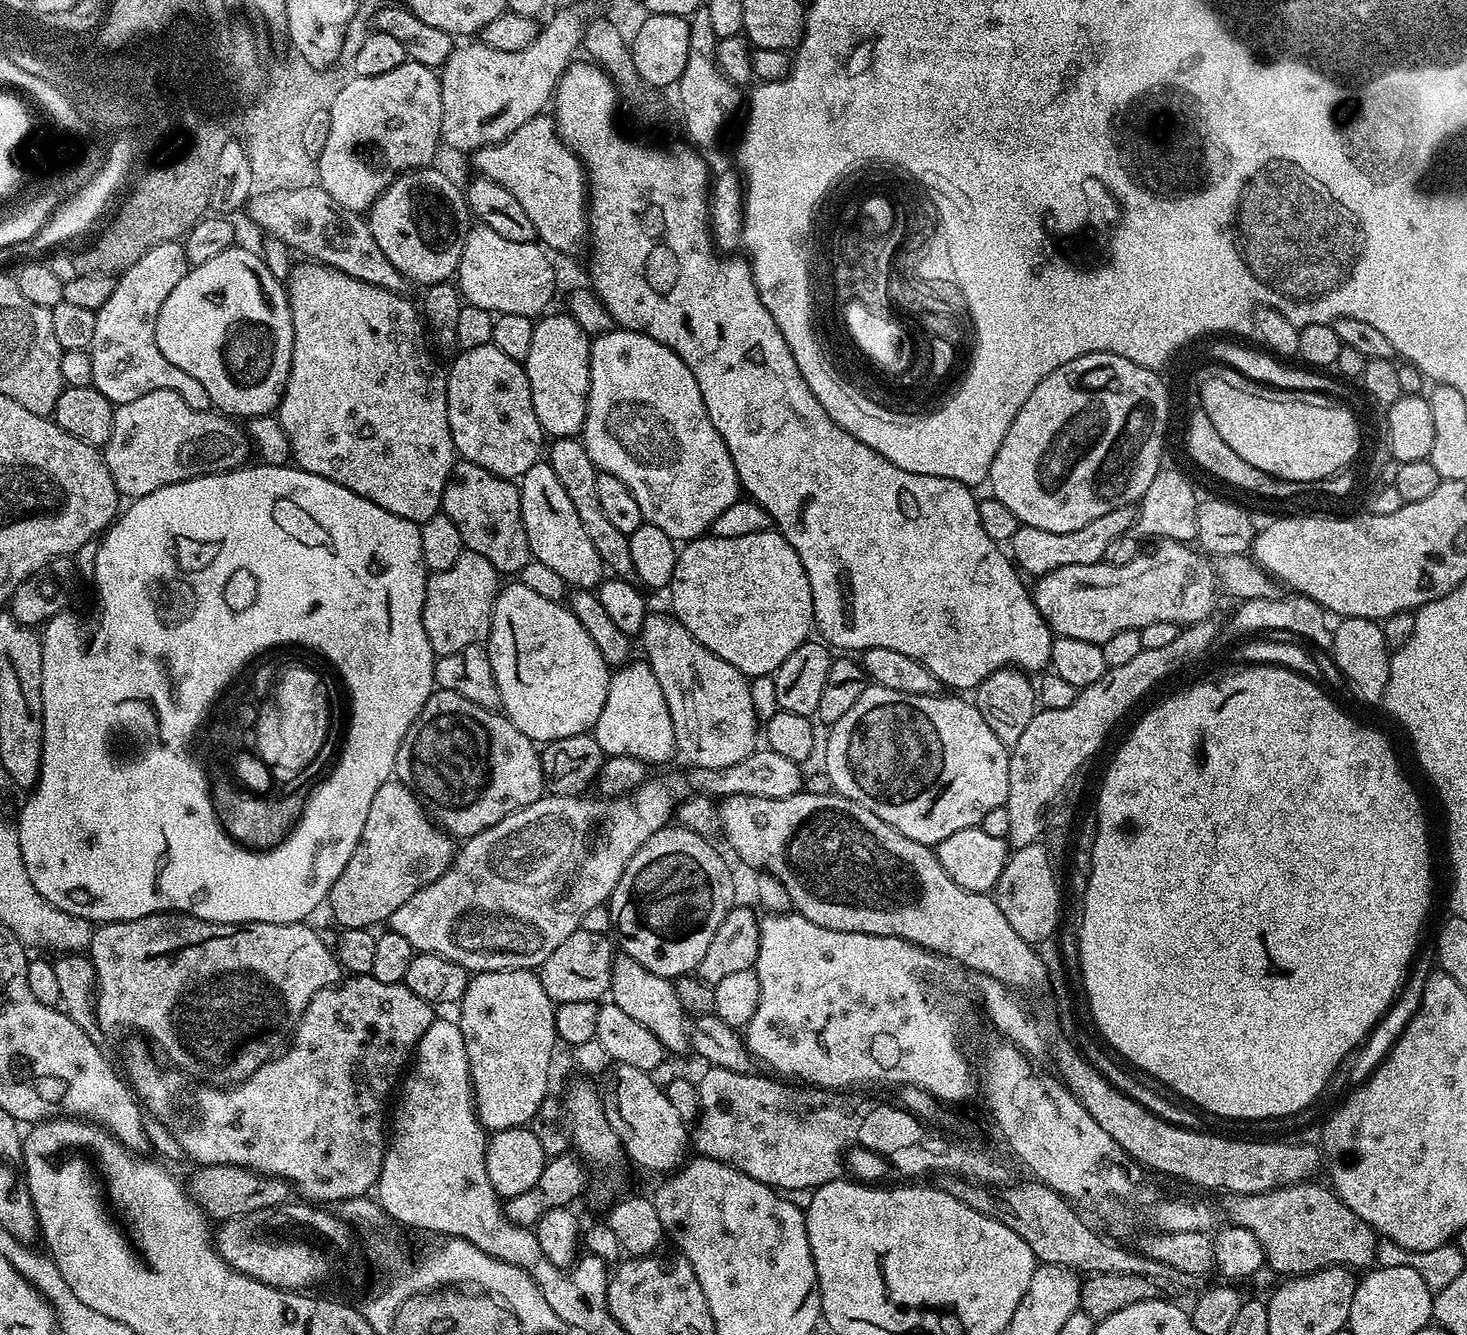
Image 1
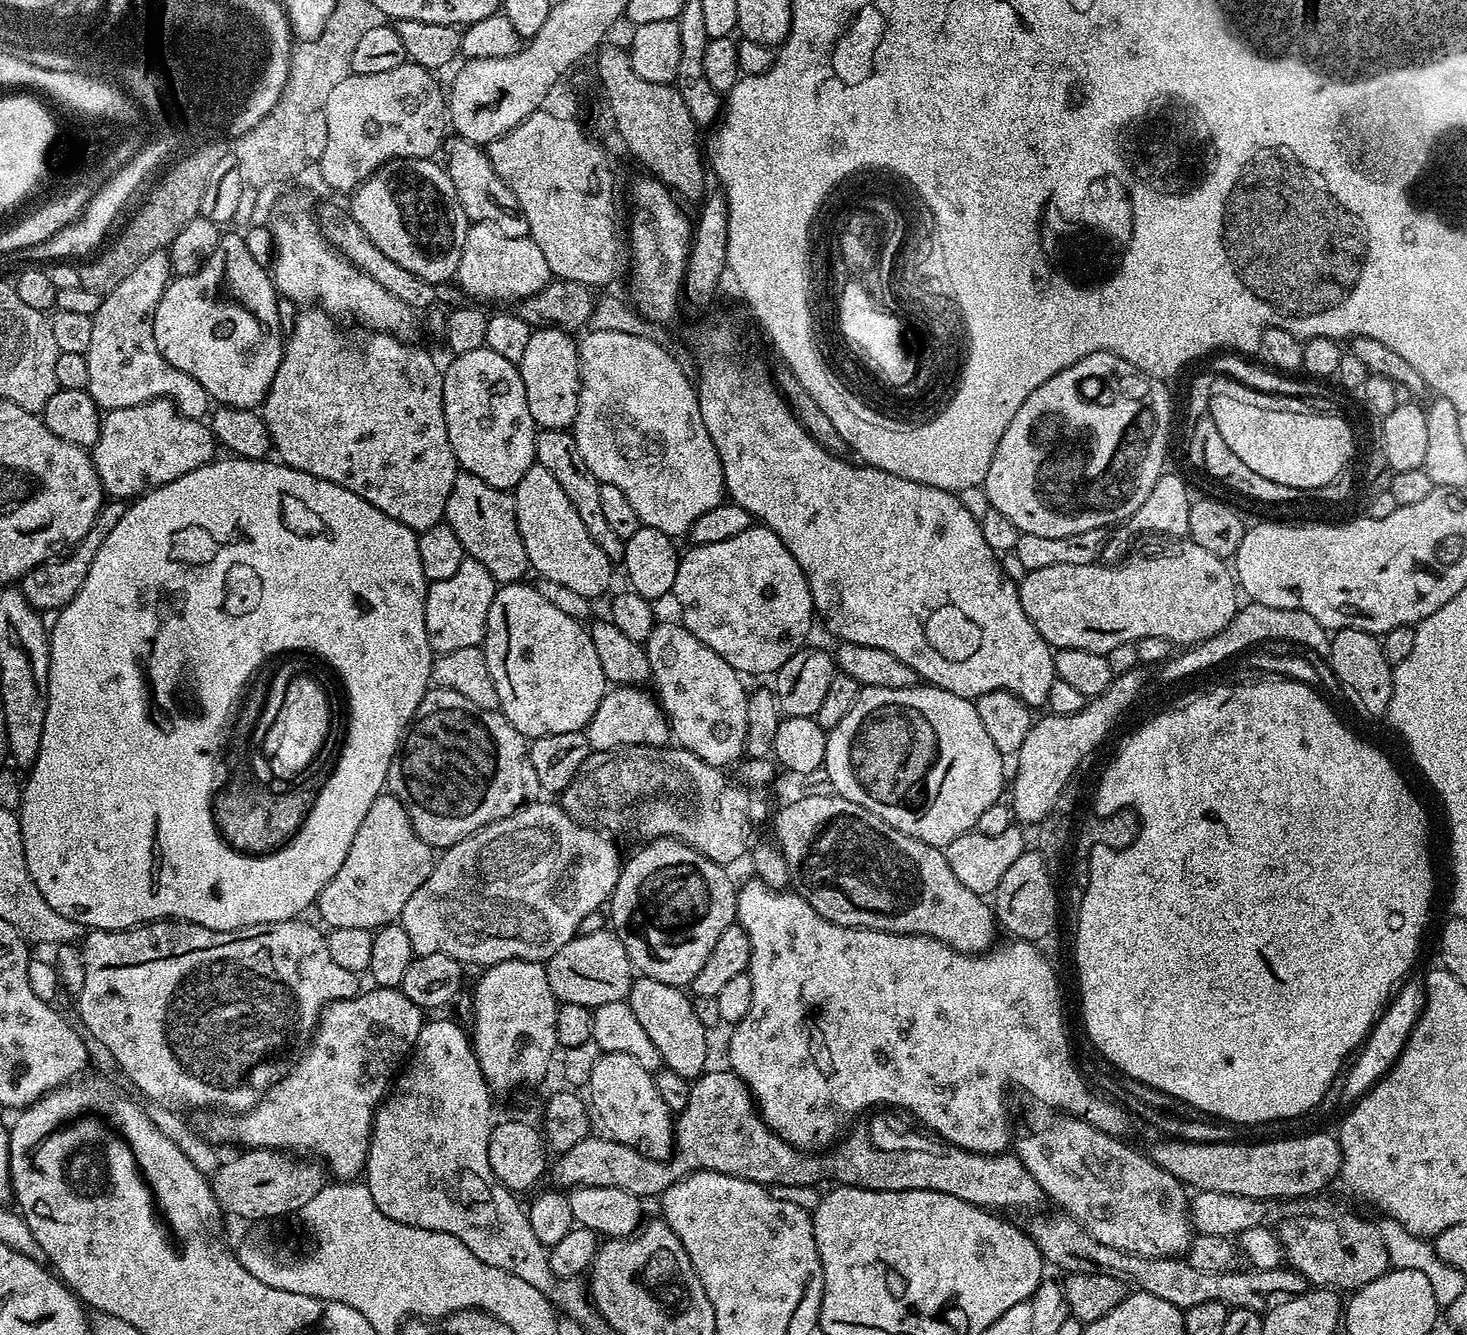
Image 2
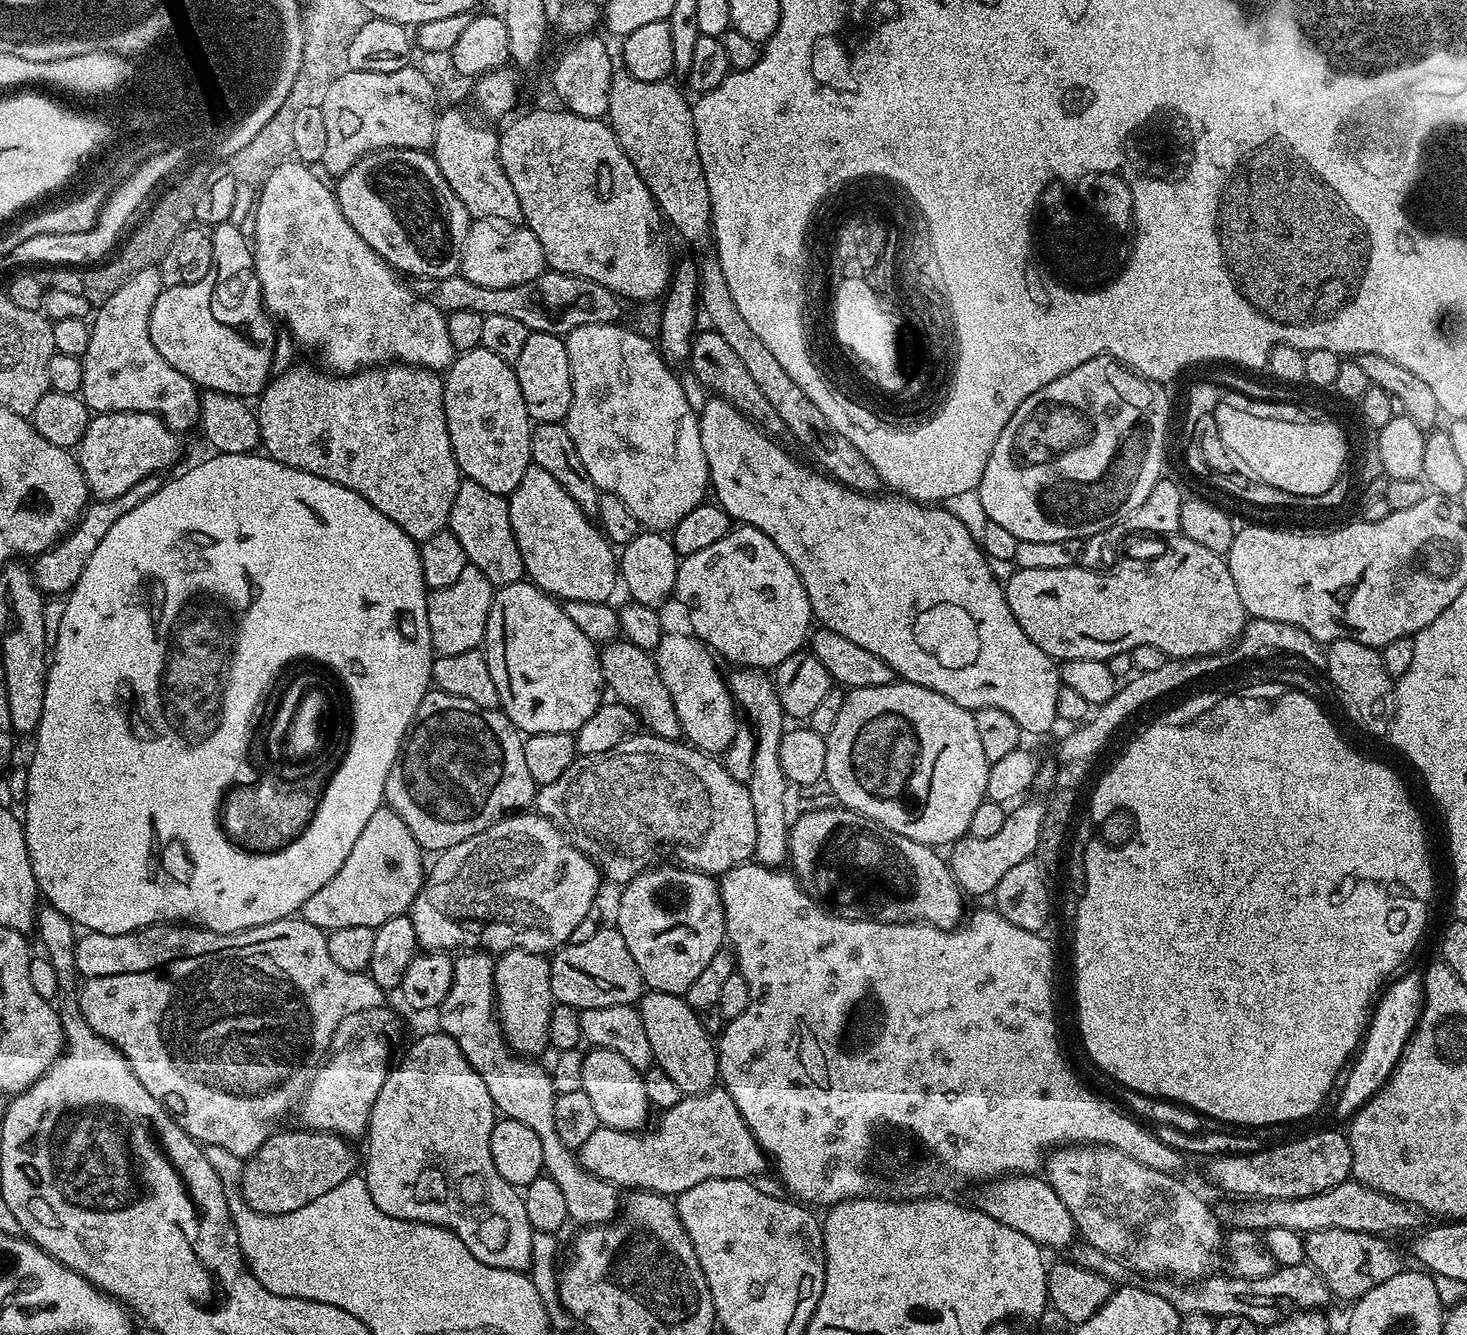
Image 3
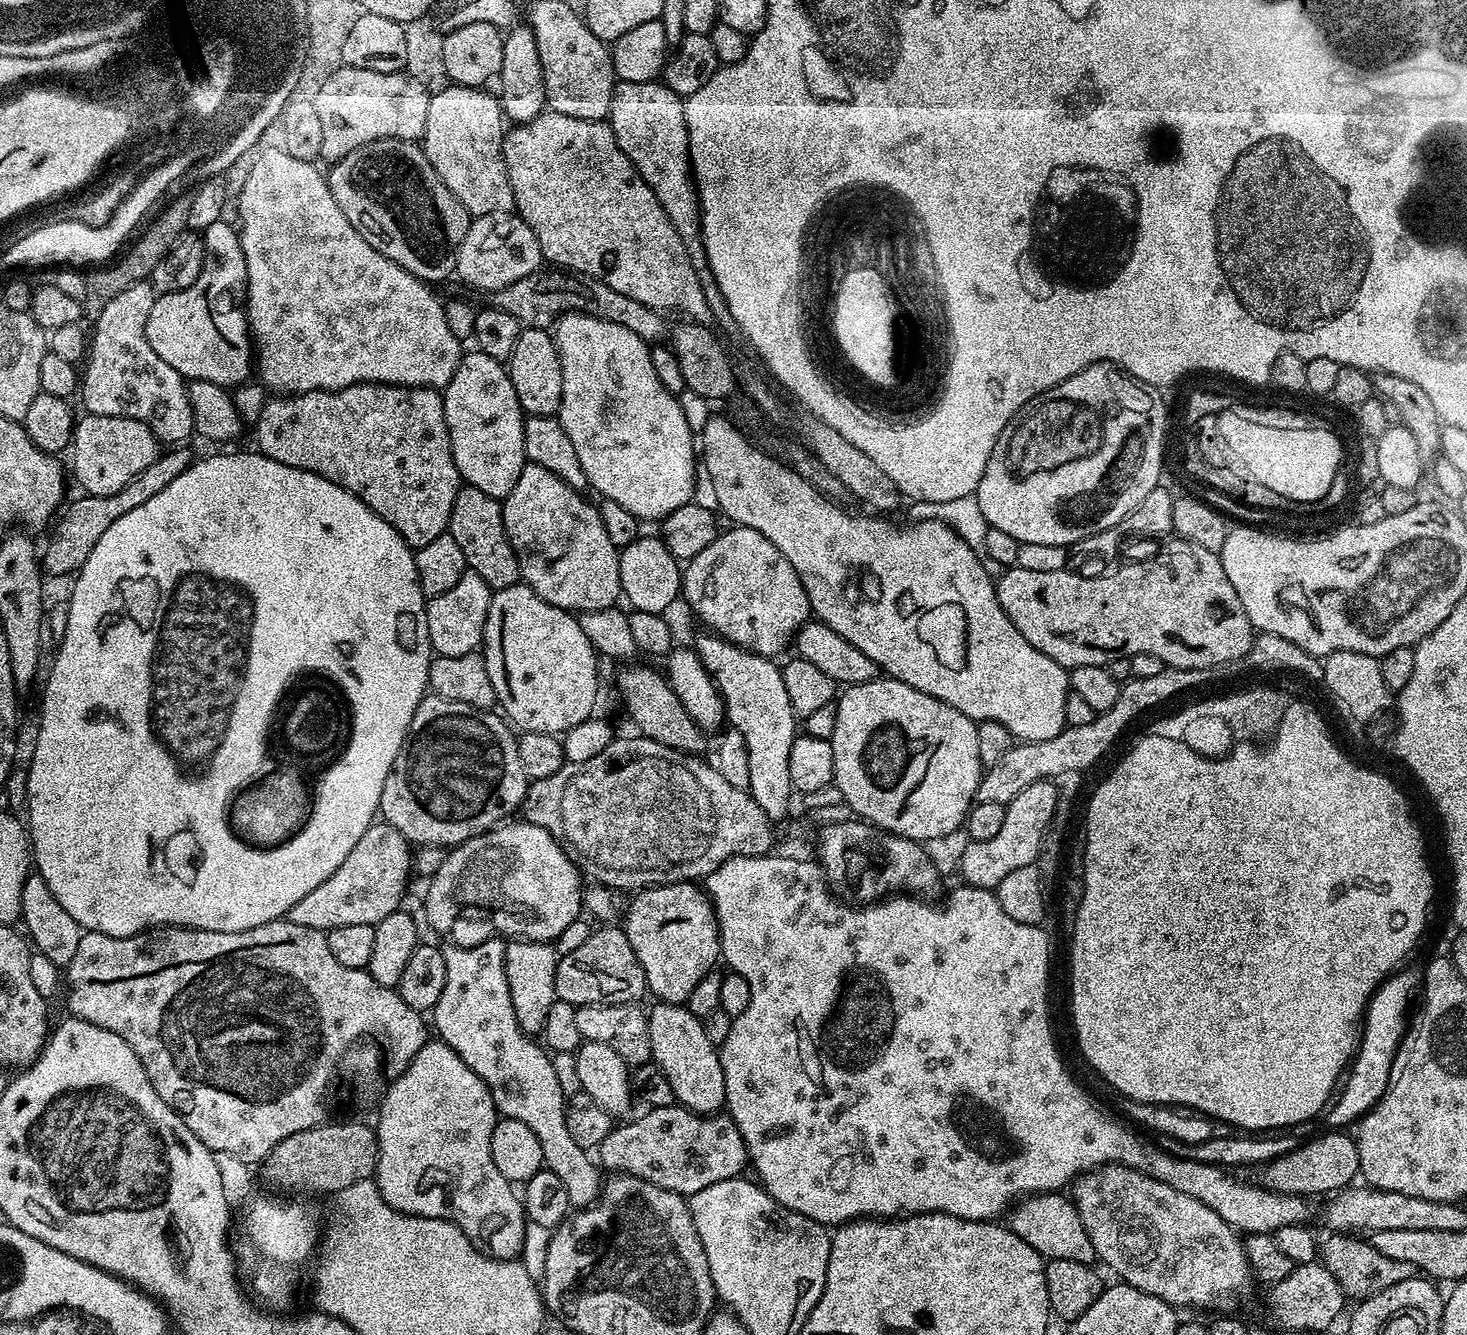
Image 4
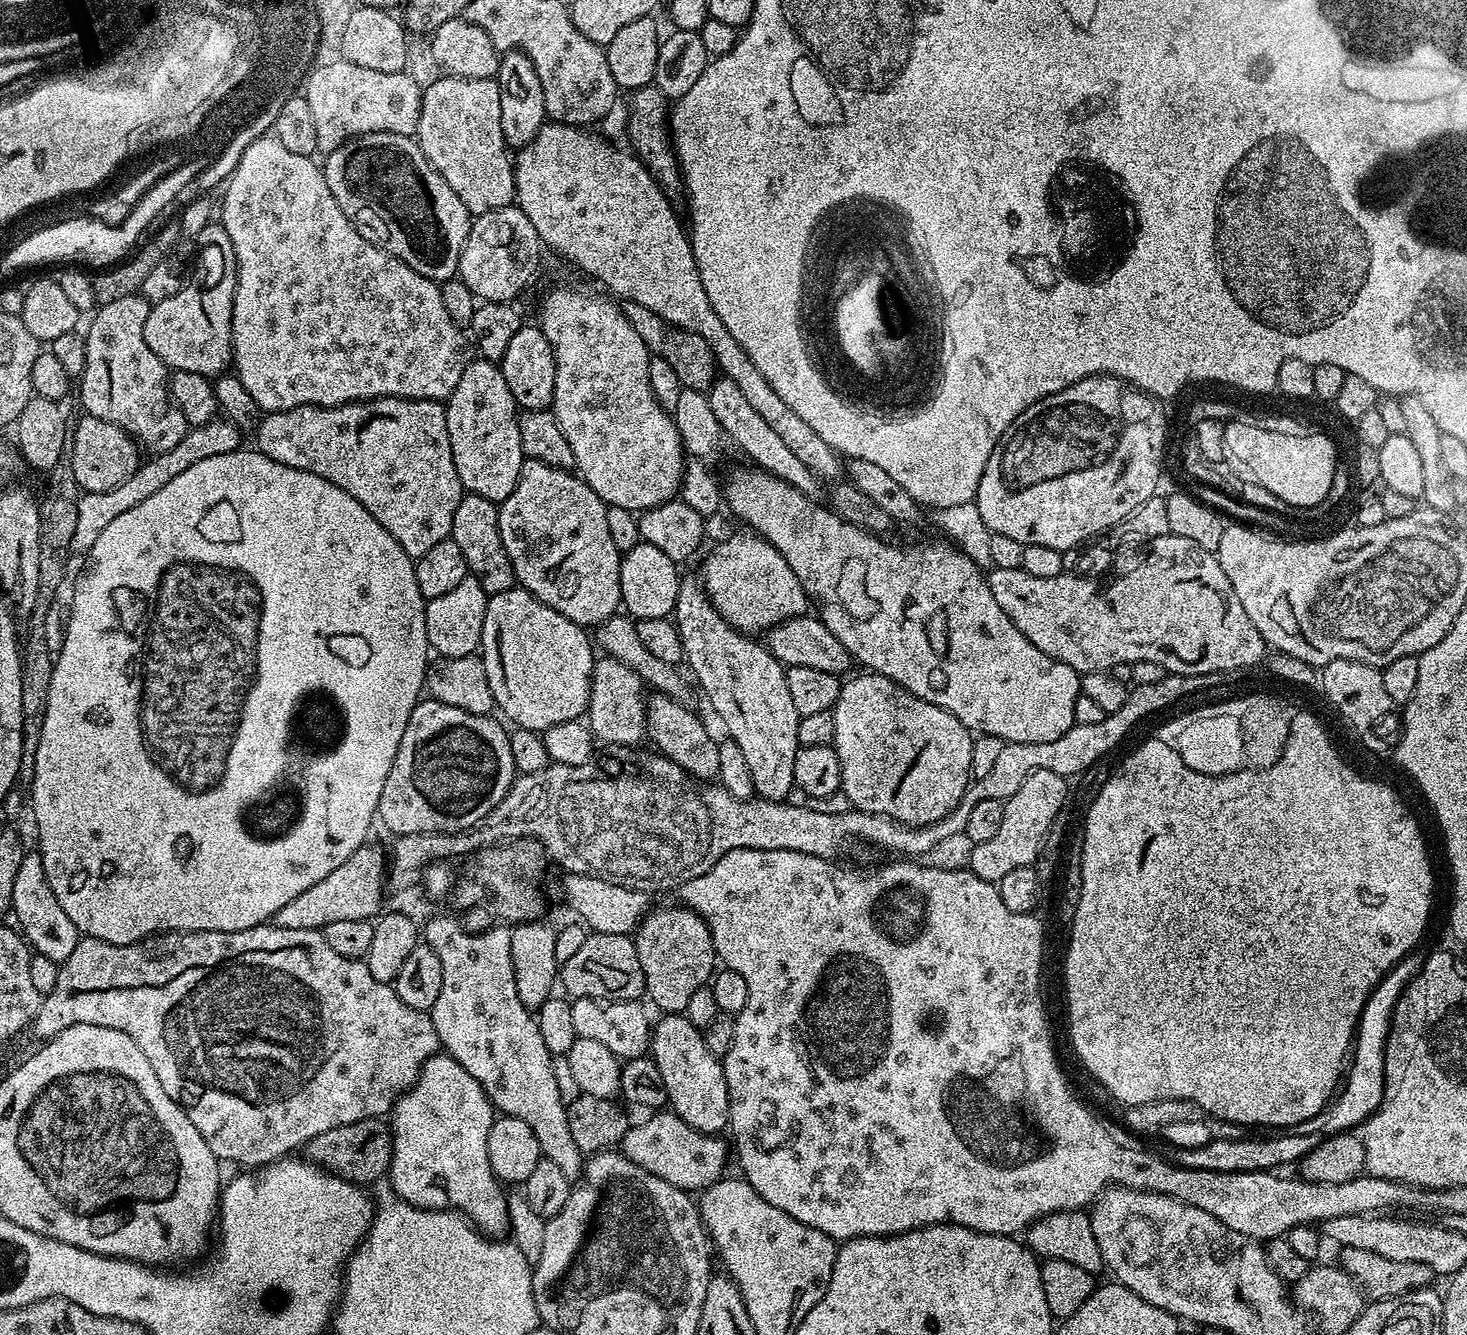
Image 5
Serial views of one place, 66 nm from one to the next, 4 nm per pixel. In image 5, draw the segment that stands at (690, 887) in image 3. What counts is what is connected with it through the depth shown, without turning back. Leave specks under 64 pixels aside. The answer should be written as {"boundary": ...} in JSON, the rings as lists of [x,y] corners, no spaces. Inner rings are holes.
{"boundary":[[[687,906],[675,907],[653,907],[634,933],[638,962],[642,962],[644,991],[647,999],[652,999],[664,1014],[683,1014],[694,990],[711,981],[718,964],[707,922]]]}

